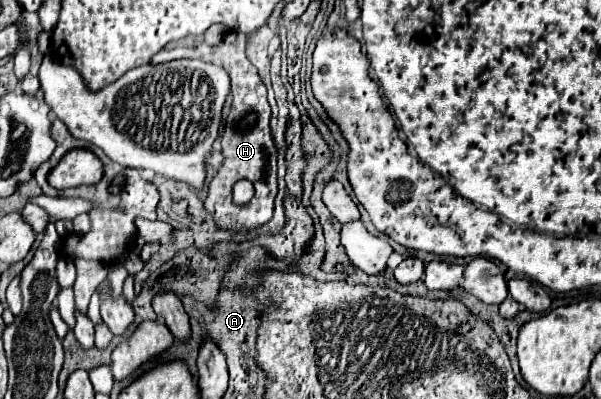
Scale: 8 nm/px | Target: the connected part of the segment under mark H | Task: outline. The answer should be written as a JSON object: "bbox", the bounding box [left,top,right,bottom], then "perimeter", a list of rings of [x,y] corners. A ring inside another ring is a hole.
{"bbox":[198,30,276,231],"perimeter":[[[230,30],[218,45],[198,45],[198,59],[220,65],[230,75],[230,93],[232,105],[226,117],[226,129],[222,133],[222,155],[224,161],[208,185],[208,197],[204,199],[204,207],[212,213],[214,221],[224,229],[246,231],[256,229],[270,221],[276,197],[276,147],[270,135],[270,105],[266,101],[266,87],[258,77],[256,67],[246,59],[246,35]],[[238,65],[238,67],[236,67]],[[248,179],[254,185],[254,197],[246,205],[234,205],[232,201],[232,187],[236,181]]]}

